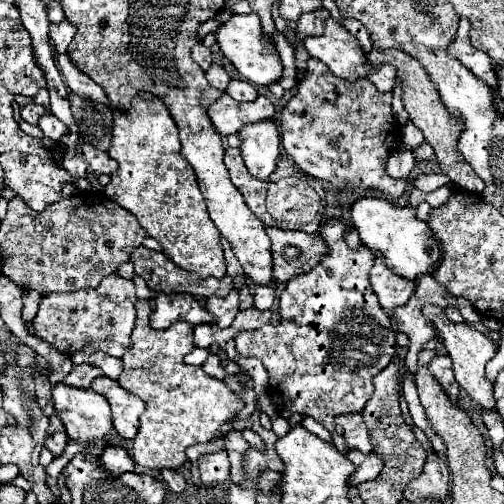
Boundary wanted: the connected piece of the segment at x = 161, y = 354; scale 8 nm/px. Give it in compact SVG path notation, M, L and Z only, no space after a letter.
M137 301L137 321L131 333L133 345L123 359L123 373L117 383L129 393L145 401L147 409L141 415L141 427L133 439L133 461L149 469L179 469L187 461L187 447L211 441L219 435L219 429L237 415L245 403L237 393L229 391L223 381L209 377L201 367L183 363L183 357L195 347L191 323L179 321L167 331L155 331L149 327L149 301Z

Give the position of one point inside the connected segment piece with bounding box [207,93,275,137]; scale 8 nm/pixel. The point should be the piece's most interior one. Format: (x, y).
(228, 116)

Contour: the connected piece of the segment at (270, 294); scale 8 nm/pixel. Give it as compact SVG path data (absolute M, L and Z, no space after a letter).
M261 285L255 289L255 307L257 309L271 309L273 307L273 301L275 301L275 287L271 285Z

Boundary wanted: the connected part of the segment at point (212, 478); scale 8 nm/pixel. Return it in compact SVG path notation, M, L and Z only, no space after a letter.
M225 451L209 453L199 457L199 475L201 487L217 487L229 479L229 457Z

